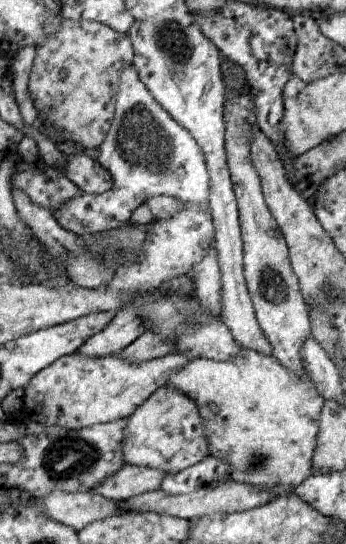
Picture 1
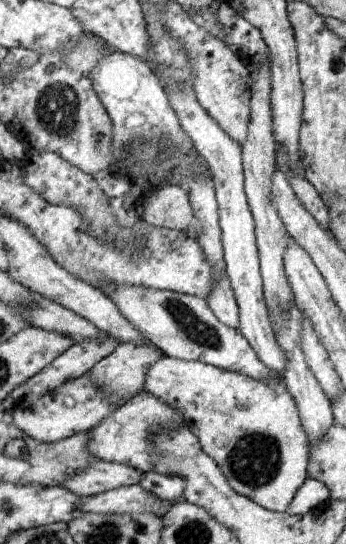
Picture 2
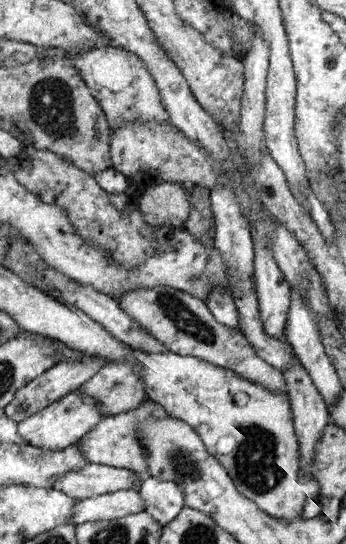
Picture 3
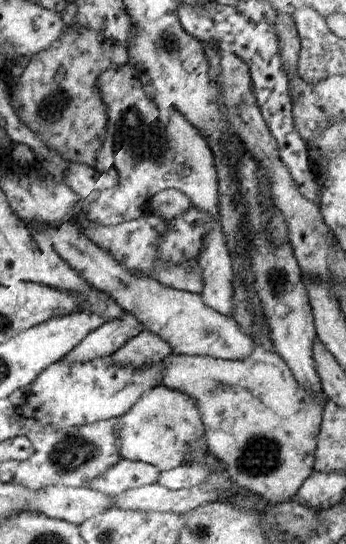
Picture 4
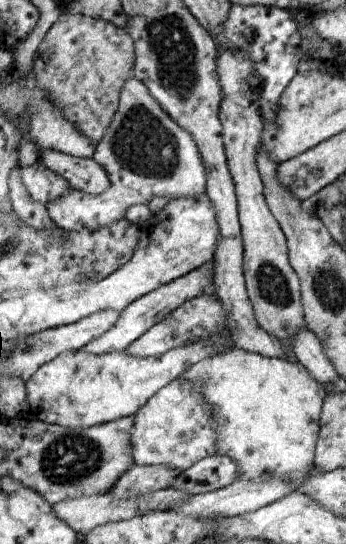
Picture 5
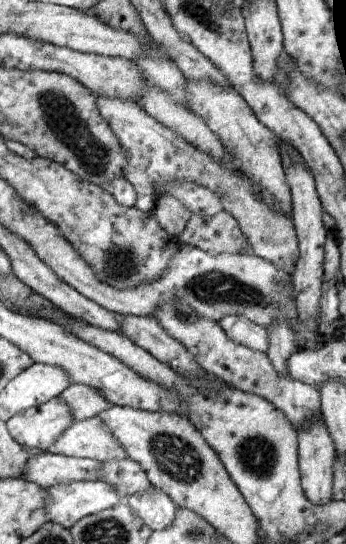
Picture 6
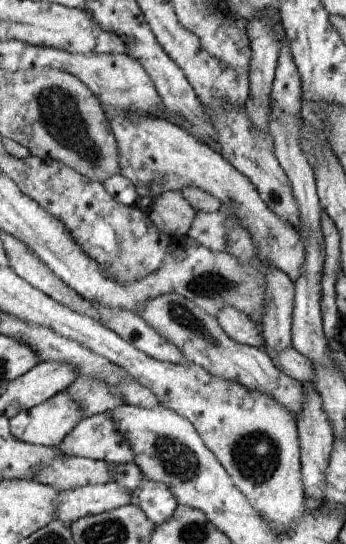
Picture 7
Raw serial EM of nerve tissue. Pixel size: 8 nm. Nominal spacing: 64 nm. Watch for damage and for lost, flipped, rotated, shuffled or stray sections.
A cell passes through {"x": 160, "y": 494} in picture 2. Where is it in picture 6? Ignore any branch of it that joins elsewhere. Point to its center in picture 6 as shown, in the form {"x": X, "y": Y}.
{"x": 157, "y": 509}

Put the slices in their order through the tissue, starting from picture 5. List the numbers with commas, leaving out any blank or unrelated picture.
5, 1, 4, 2, 3, 7, 6

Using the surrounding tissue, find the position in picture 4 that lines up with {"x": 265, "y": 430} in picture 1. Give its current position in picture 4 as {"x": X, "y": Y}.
{"x": 270, "y": 426}

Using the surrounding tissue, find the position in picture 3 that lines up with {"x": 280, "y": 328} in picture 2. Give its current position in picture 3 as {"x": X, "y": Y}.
{"x": 274, "y": 323}

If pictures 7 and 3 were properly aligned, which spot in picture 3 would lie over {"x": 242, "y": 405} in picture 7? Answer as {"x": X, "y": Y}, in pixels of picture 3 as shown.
{"x": 236, "y": 400}

